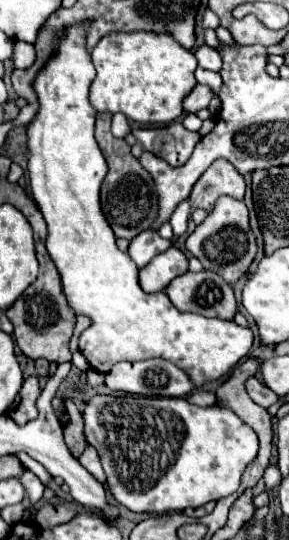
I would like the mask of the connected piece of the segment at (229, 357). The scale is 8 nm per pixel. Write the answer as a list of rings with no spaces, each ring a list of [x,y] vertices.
[[[88,19],[64,27],[62,37],[58,39],[60,43],[50,53],[50,57],[46,59],[46,63],[42,65],[42,69],[38,71],[32,83],[40,107],[34,119],[26,127],[30,191],[48,223],[48,237],[46,237],[48,253],[62,277],[62,287],[70,309],[76,315],[84,315],[92,321],[92,325],[84,329],[78,339],[78,351],[88,359],[90,367],[100,373],[108,373],[112,365],[118,361],[144,361],[144,359],[160,357],[180,367],[190,377],[194,387],[200,389],[204,383],[224,377],[240,359],[244,359],[252,347],[254,335],[250,327],[240,327],[234,321],[208,319],[196,313],[182,313],[170,303],[164,291],[154,295],[144,293],[138,283],[136,263],[124,251],[118,249],[116,235],[108,225],[100,207],[100,185],[104,181],[108,165],[94,139],[96,113],[92,113],[92,105],[88,101],[88,89],[96,73],[86,47],[86,33],[88,33]]]

